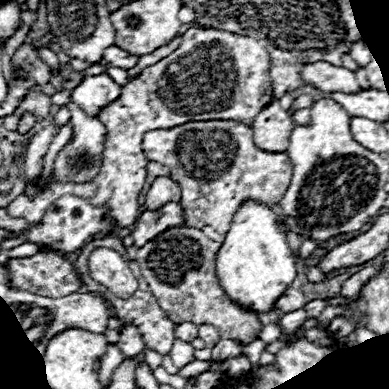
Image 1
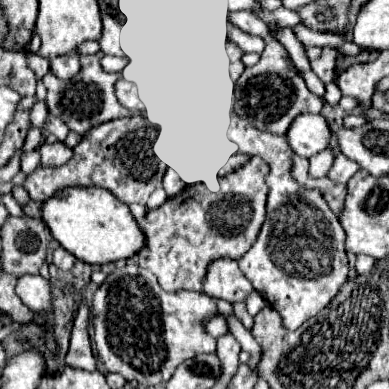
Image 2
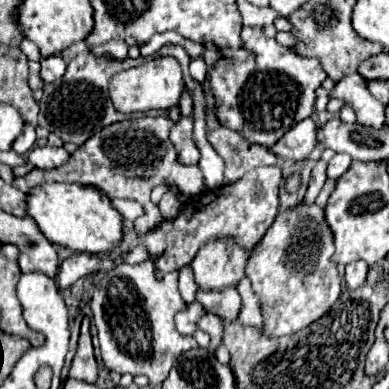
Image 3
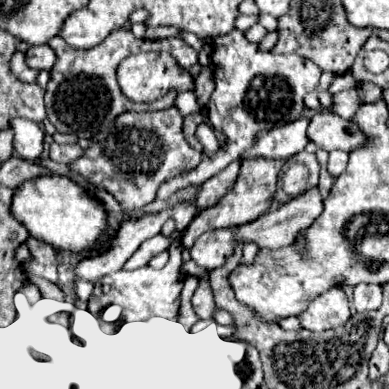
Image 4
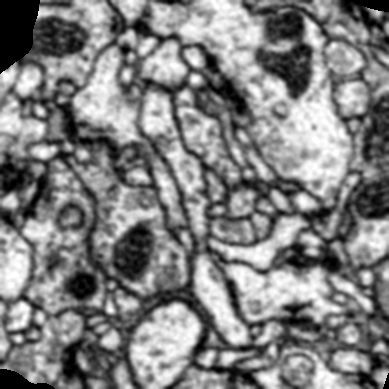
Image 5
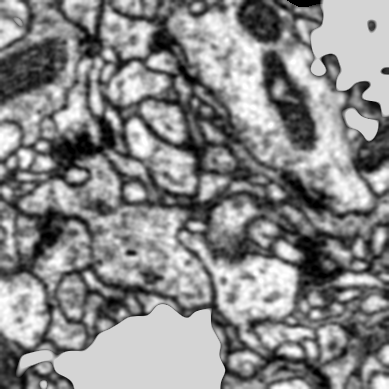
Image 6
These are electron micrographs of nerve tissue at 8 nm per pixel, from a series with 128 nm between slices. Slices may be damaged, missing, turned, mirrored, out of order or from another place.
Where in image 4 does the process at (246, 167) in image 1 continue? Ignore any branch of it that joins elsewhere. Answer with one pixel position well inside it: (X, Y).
(254, 190)

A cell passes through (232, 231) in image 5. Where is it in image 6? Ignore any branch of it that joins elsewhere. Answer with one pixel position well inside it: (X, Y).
(263, 231)

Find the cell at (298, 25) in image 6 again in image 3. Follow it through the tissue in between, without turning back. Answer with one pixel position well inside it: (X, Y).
(355, 273)

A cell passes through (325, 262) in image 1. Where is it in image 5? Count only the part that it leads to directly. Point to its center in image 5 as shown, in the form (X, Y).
(347, 359)

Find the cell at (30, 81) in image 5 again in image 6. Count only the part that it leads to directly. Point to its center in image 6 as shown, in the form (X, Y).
(7, 138)

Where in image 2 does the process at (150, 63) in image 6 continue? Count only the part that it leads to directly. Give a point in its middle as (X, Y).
(343, 170)

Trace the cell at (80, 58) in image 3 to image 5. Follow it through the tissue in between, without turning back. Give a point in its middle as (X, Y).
(63, 277)

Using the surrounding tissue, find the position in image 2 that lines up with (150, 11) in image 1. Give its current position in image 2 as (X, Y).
(384, 219)

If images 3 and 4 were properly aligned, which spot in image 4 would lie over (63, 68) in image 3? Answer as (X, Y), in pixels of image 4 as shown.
(63, 58)

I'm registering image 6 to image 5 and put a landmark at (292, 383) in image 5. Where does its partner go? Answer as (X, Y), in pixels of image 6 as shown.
(332, 356)

